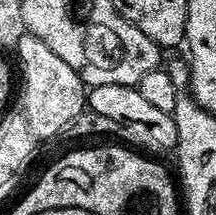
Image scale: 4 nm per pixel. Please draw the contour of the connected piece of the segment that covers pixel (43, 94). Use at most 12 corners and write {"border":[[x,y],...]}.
{"border":[[29,31],[20,107],[38,141],[86,109],[85,82]]}

